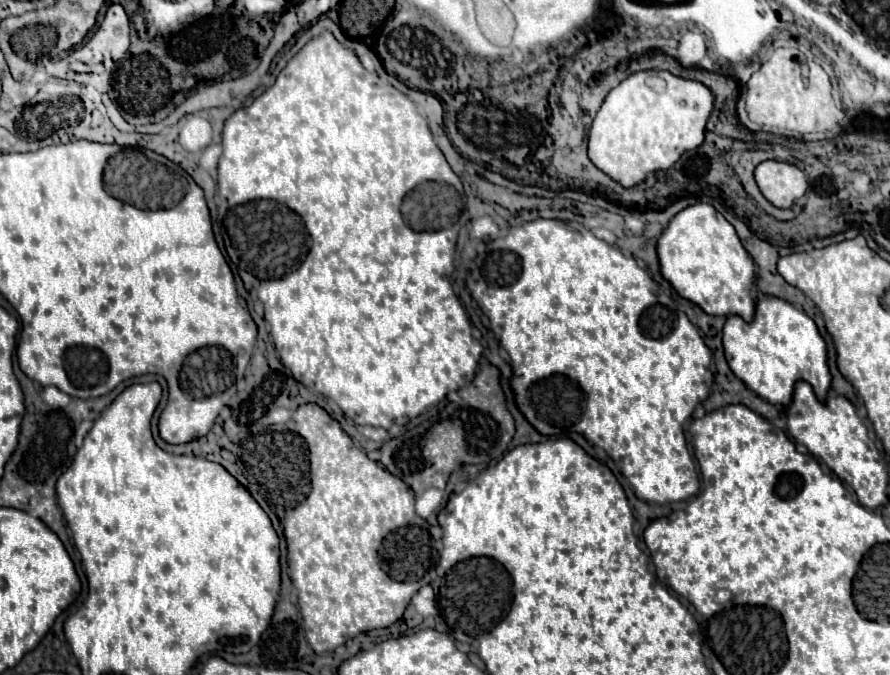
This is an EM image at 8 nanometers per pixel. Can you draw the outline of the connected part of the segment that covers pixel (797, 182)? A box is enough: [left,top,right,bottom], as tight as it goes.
[754,161,808,209]

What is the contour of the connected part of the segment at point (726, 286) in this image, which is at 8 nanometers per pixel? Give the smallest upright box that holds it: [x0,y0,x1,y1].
[658,203,758,321]

